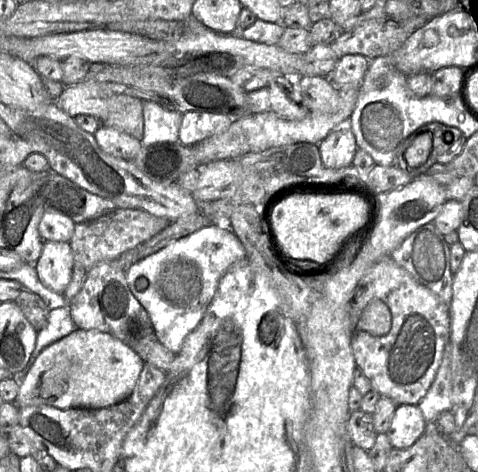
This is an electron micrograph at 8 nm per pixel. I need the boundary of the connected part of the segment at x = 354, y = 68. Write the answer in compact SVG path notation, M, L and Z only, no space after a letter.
M345 55L339 59L329 79L337 88L358 88L369 64L370 60L363 55Z

